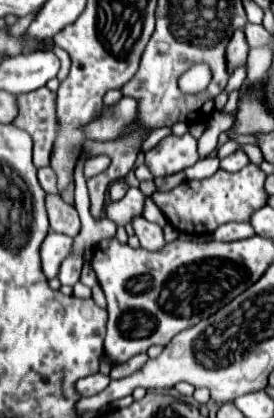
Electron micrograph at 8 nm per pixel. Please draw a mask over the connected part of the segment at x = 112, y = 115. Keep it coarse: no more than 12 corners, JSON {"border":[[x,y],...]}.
{"border":[[122,97],[88,125],[94,141],[124,135],[138,115],[136,99]]}

